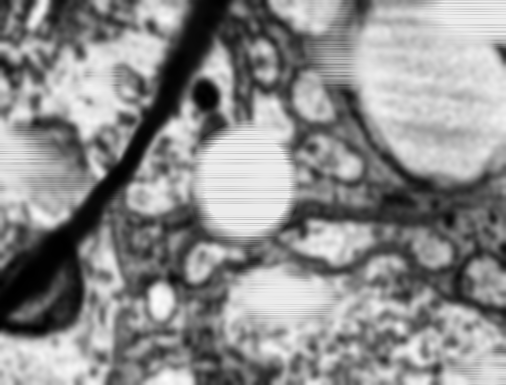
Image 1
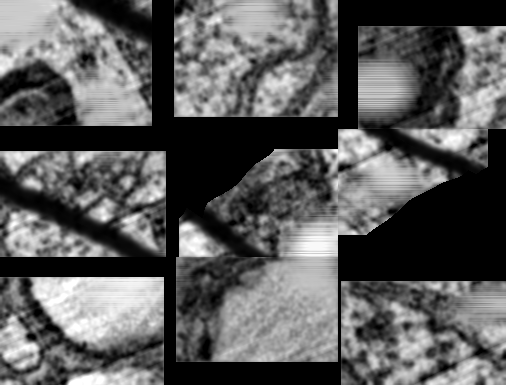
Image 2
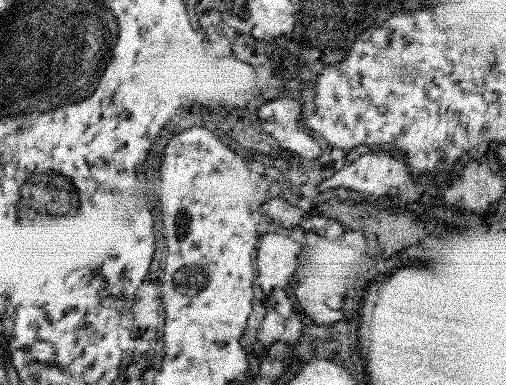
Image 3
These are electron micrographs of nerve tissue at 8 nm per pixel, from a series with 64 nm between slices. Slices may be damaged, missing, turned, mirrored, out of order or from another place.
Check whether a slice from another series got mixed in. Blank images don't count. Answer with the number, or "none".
none

